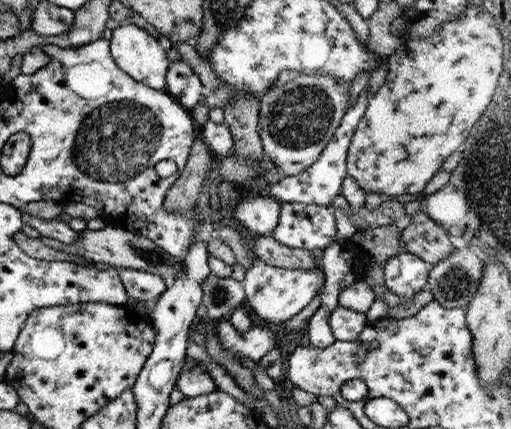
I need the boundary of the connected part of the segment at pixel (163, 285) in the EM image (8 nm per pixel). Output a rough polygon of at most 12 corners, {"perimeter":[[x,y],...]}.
{"perimeter":[[122,269],[129,298],[152,305],[167,290],[159,275]]}

